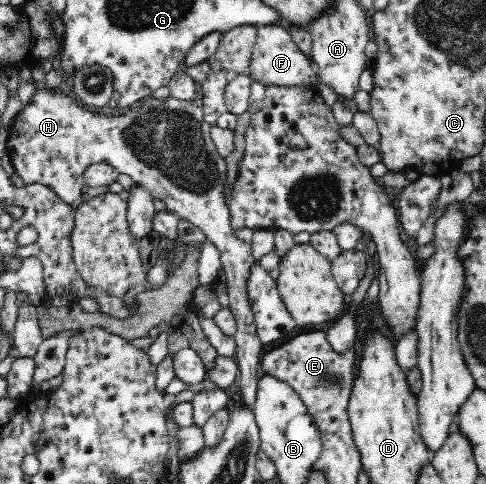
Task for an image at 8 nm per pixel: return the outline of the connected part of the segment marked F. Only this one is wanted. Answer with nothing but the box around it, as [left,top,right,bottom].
[248,25,317,86]

